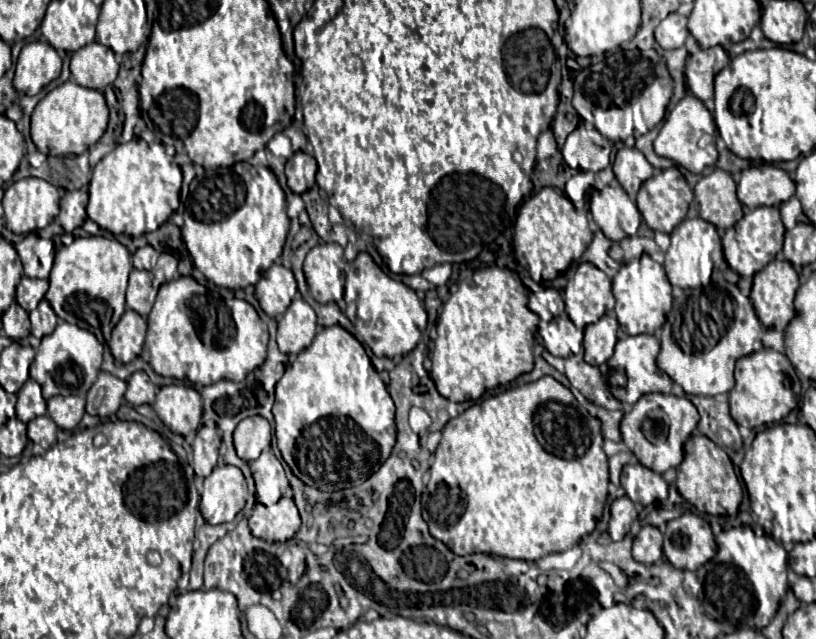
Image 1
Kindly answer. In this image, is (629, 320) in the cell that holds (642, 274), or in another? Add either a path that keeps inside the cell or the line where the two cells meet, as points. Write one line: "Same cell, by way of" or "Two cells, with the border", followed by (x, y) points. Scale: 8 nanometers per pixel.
Same cell, by way of (636, 294)

